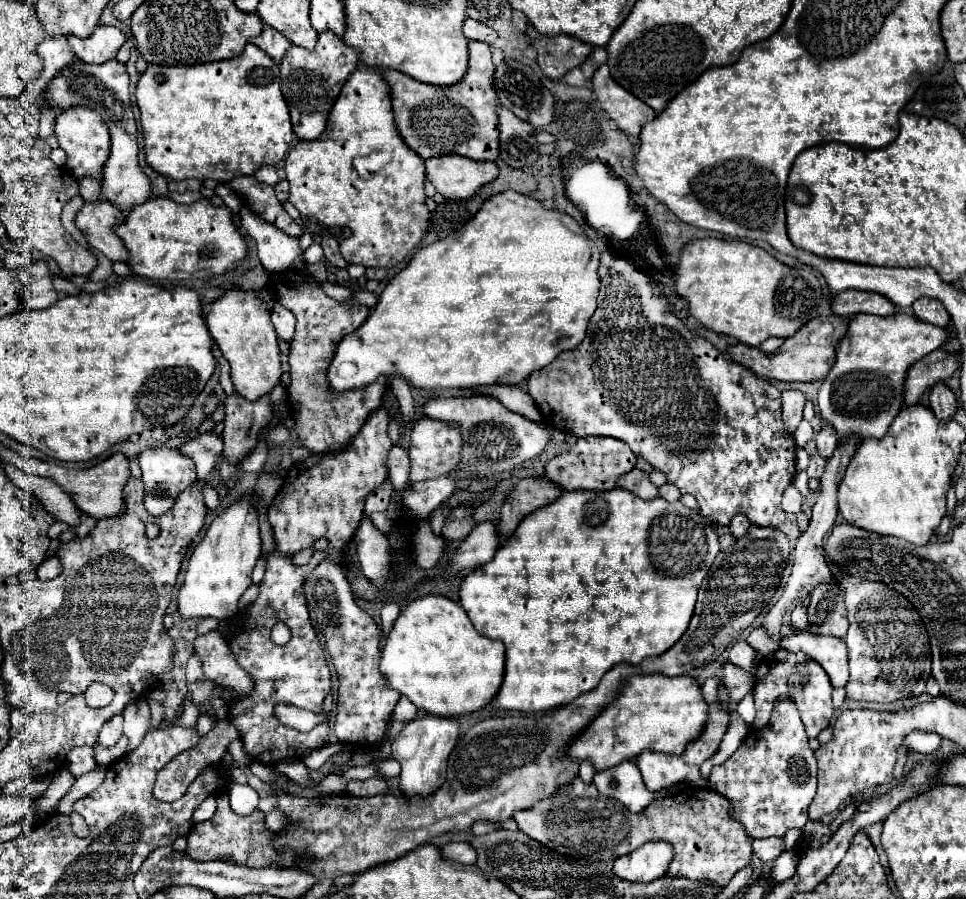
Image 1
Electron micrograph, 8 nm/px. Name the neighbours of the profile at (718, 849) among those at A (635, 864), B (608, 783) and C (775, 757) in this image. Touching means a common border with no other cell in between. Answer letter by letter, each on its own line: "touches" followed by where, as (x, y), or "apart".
A: touches (649, 841)
B: touches (622, 803)
C: touches (729, 811)

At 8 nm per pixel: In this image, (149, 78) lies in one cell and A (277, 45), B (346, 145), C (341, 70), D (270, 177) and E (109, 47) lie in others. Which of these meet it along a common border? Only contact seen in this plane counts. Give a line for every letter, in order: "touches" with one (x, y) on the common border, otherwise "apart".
A: touches (265, 52)
B: touches (289, 149)
C: touches (286, 102)
D: touches (264, 166)
E: apart

